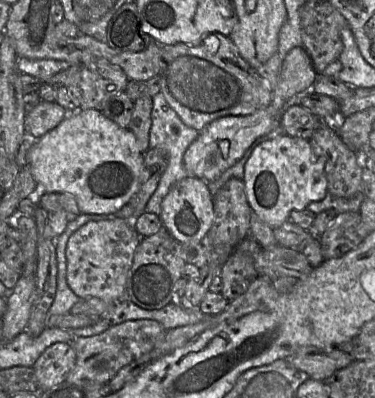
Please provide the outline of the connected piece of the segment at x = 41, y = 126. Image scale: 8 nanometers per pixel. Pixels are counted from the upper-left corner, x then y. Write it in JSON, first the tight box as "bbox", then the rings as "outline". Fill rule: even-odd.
{"bbox":[25,101,68,139],"outline":[[[40,101],[29,107],[25,115],[25,130],[36,139],[57,127],[66,117],[68,111],[56,102]]]}

